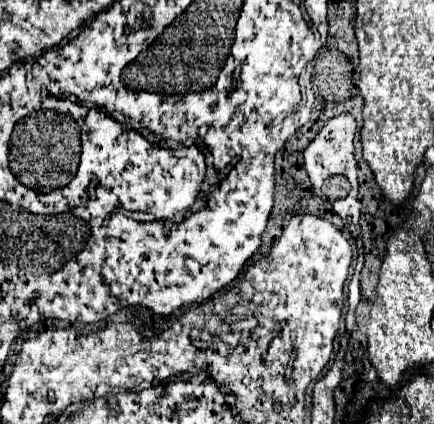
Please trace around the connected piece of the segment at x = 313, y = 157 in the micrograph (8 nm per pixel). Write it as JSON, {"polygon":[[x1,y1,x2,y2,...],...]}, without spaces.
{"polygon":[[349,113,333,117,309,143,309,147,303,151,303,163,305,171,313,183,313,191,317,197,335,201,332,204,333,211,338,214,345,223,358,225,361,215,361,204,358,198,359,183,357,176,357,163,353,157,353,139,357,133,355,119]]}

